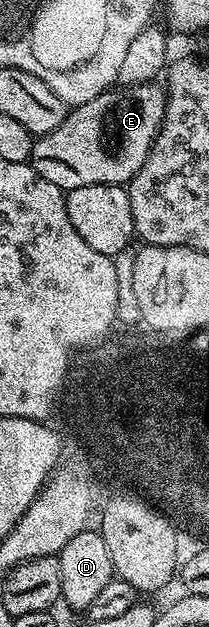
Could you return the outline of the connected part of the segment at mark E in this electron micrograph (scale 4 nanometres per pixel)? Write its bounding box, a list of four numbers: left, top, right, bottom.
[28,81,166,190]

